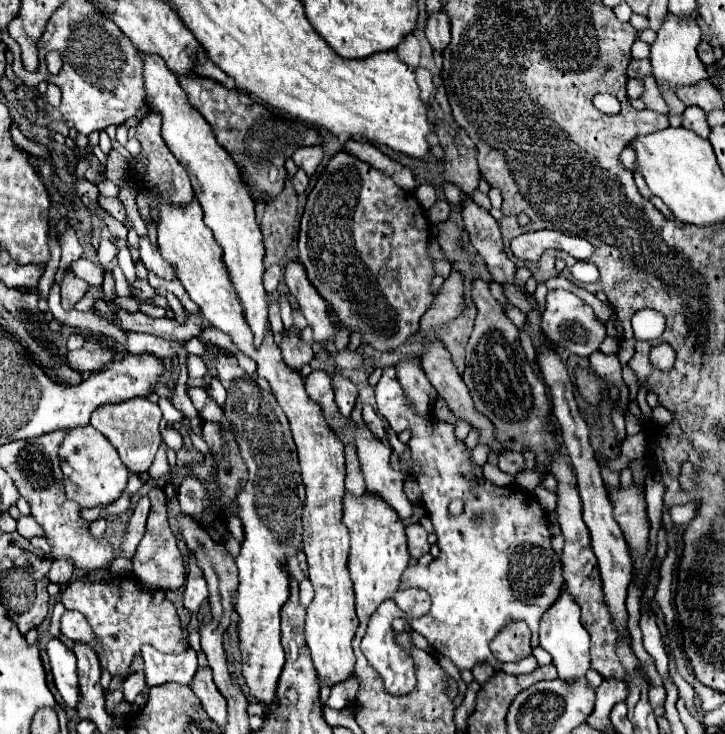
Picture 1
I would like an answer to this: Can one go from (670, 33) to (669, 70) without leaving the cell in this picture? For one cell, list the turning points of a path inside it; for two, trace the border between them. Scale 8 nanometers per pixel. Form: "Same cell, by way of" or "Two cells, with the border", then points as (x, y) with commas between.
Same cell, by way of (675, 51)

